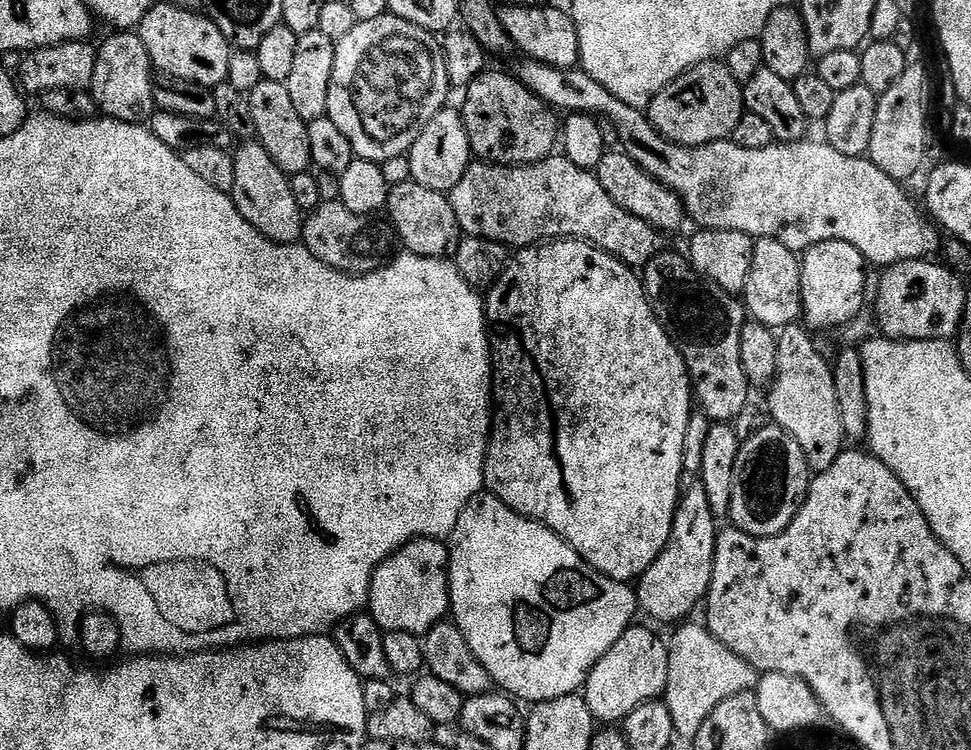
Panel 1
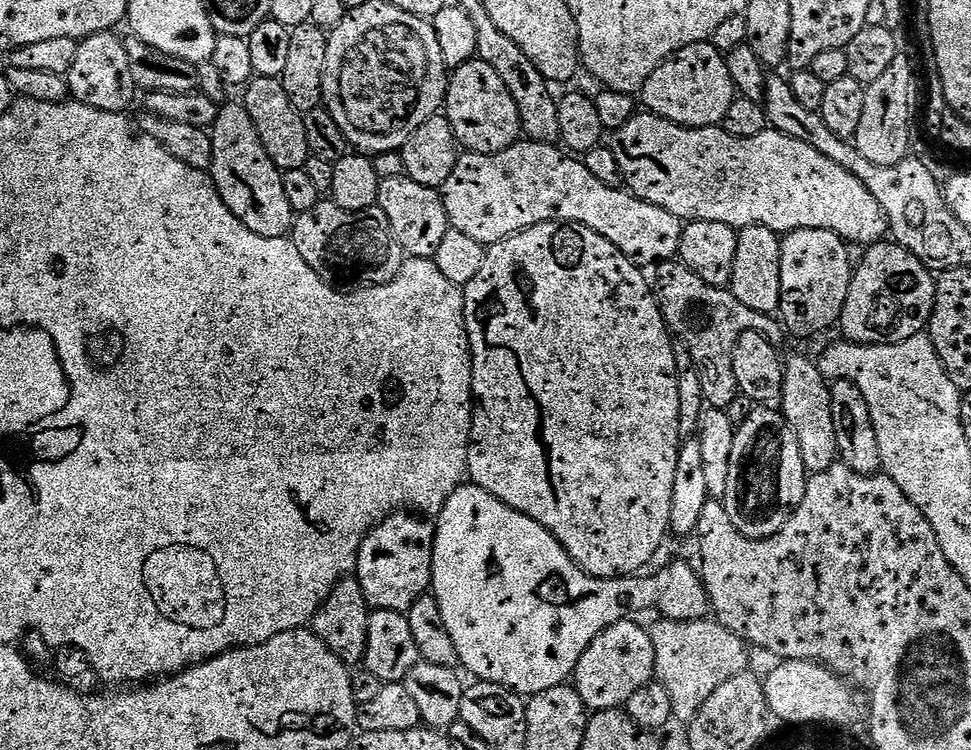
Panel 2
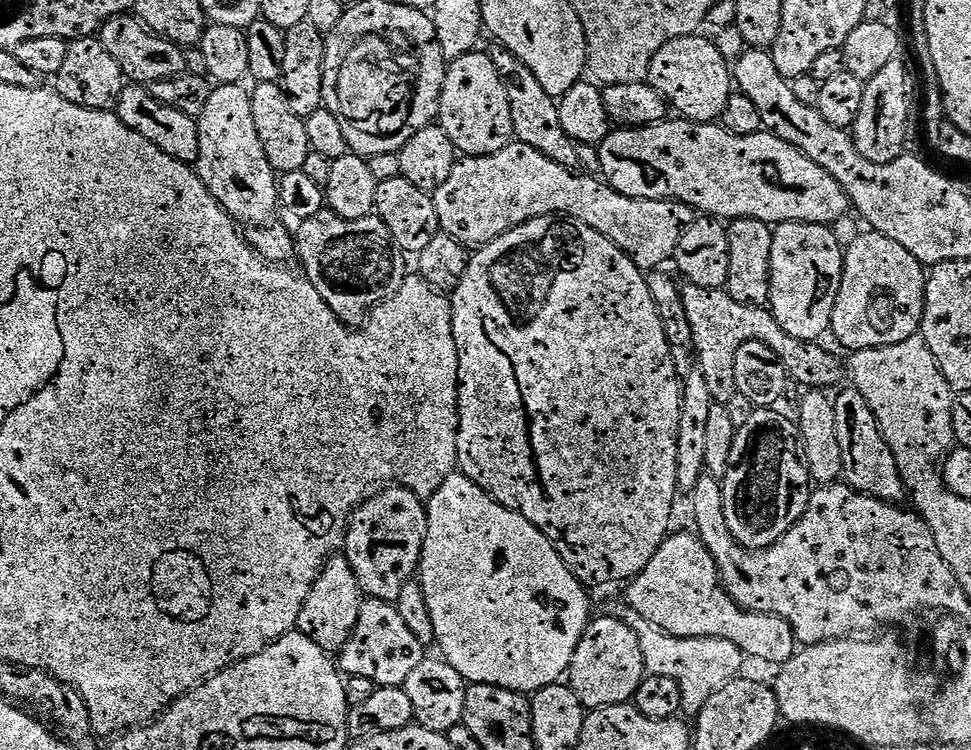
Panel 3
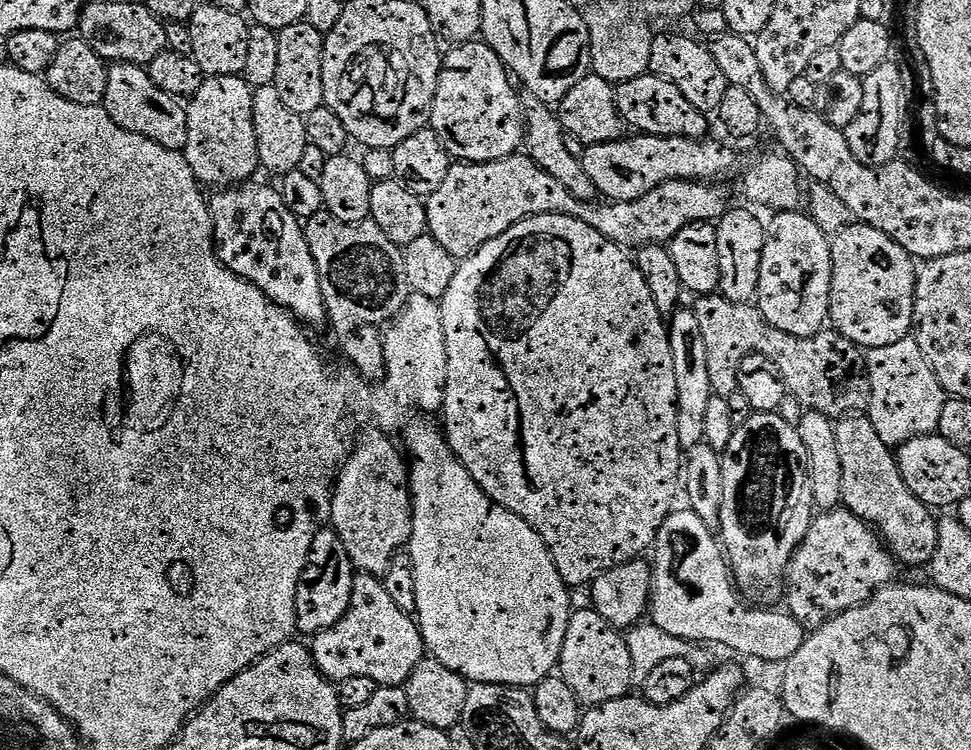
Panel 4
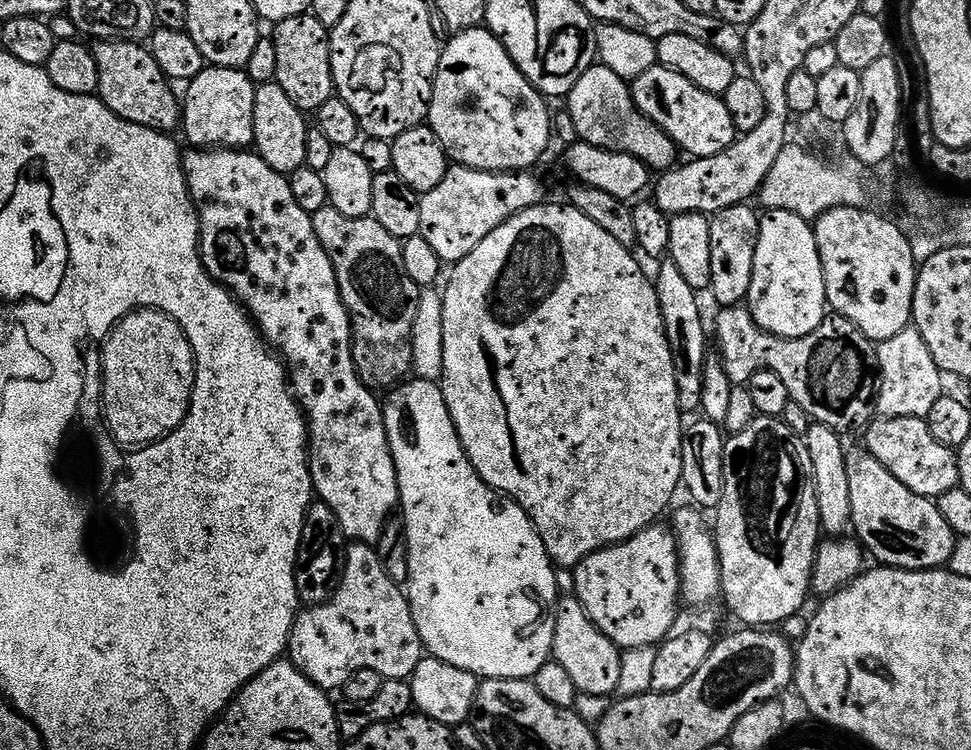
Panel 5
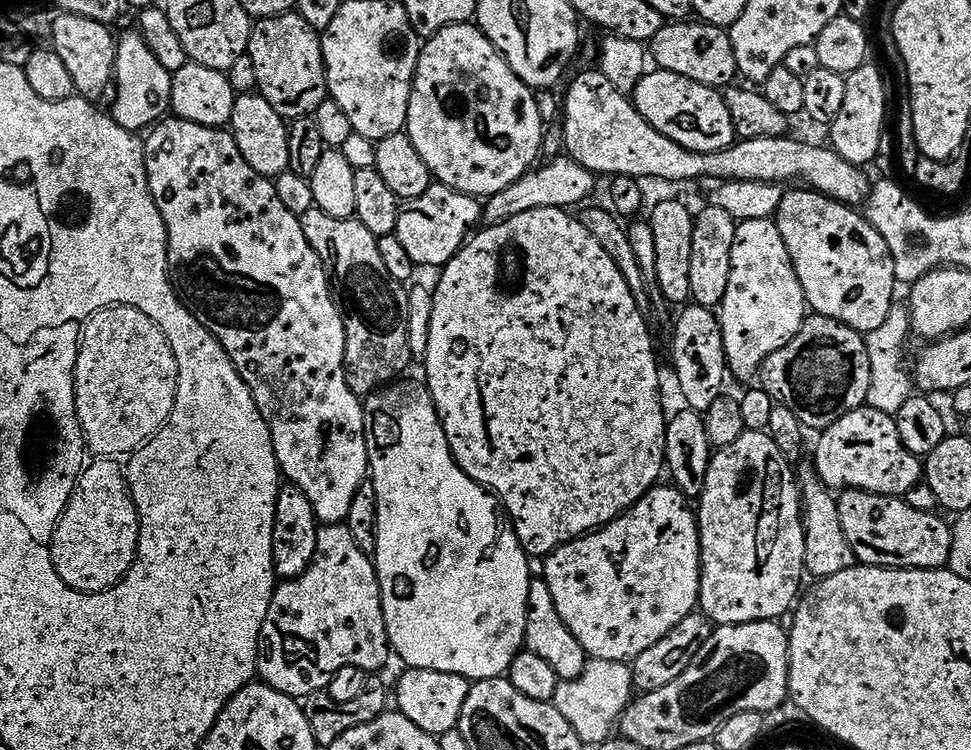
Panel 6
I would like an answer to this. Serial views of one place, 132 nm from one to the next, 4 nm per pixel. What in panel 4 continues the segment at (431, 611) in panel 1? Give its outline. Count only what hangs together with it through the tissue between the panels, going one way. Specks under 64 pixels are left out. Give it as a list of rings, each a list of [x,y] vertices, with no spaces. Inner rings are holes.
[[[372,426],[351,449],[332,489],[331,527],[346,545],[352,567],[383,577],[390,562],[404,549],[412,533],[412,486],[405,457],[392,445],[387,431]]]

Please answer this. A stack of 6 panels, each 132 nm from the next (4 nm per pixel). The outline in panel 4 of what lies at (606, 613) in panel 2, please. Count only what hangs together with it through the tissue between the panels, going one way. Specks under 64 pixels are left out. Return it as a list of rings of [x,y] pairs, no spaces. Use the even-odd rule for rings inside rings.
[[[416,419],[407,425],[407,428],[409,427],[409,453],[407,452],[407,455],[410,457],[410,483],[412,486],[412,533],[408,539],[406,551],[414,562],[414,583],[418,593],[414,616],[420,626],[424,647],[430,653],[431,659],[442,662],[447,668],[454,670],[472,684],[508,684],[512,688],[525,690],[531,689],[537,684],[543,684],[546,677],[557,671],[560,663],[562,642],[566,642],[566,626],[570,626],[570,618],[574,611],[573,593],[564,583],[562,574],[558,574],[558,566],[554,562],[546,542],[542,542],[542,538],[534,530],[534,526],[530,526],[530,522],[518,518],[518,514],[506,510],[500,504],[495,504],[481,490],[478,482],[474,482],[472,475],[466,470],[464,463],[452,453],[448,437],[444,435],[441,425],[437,421],[436,424],[432,421],[435,419]],[[673,510],[668,513],[656,536],[658,547],[652,571],[651,623],[666,630],[666,634],[674,634],[674,638],[725,644],[740,656],[753,656],[768,664],[783,665],[804,645],[806,629],[787,610],[776,612],[780,610],[745,603],[716,535],[694,511]]]

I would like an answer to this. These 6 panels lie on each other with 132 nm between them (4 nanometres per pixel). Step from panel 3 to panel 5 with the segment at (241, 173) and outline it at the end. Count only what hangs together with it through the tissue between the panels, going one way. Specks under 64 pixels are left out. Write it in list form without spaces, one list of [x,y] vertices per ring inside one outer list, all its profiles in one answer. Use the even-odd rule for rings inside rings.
[[[205,67],[198,78],[194,78],[187,85],[188,93],[182,96],[182,129],[184,136],[200,150],[212,150],[217,146],[223,146],[228,150],[248,150],[255,145],[254,138],[254,98],[257,85],[244,70],[238,68]]]

